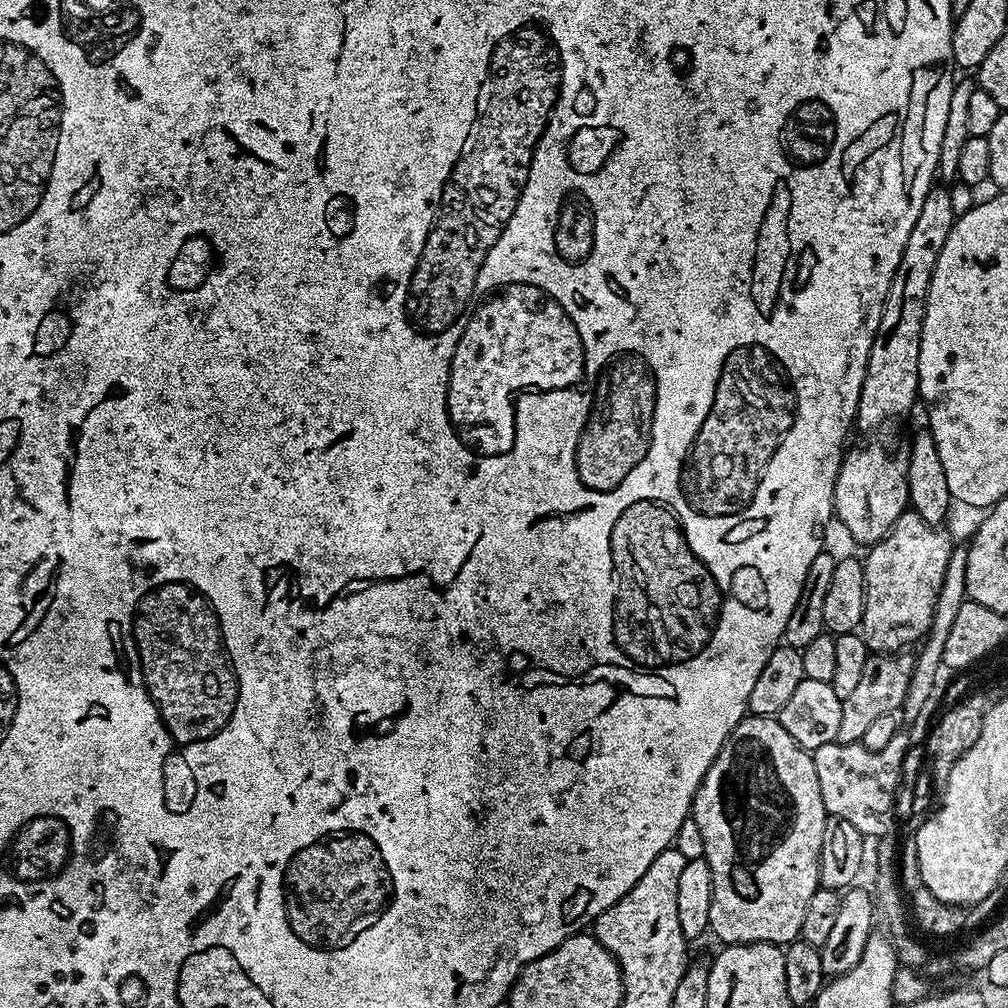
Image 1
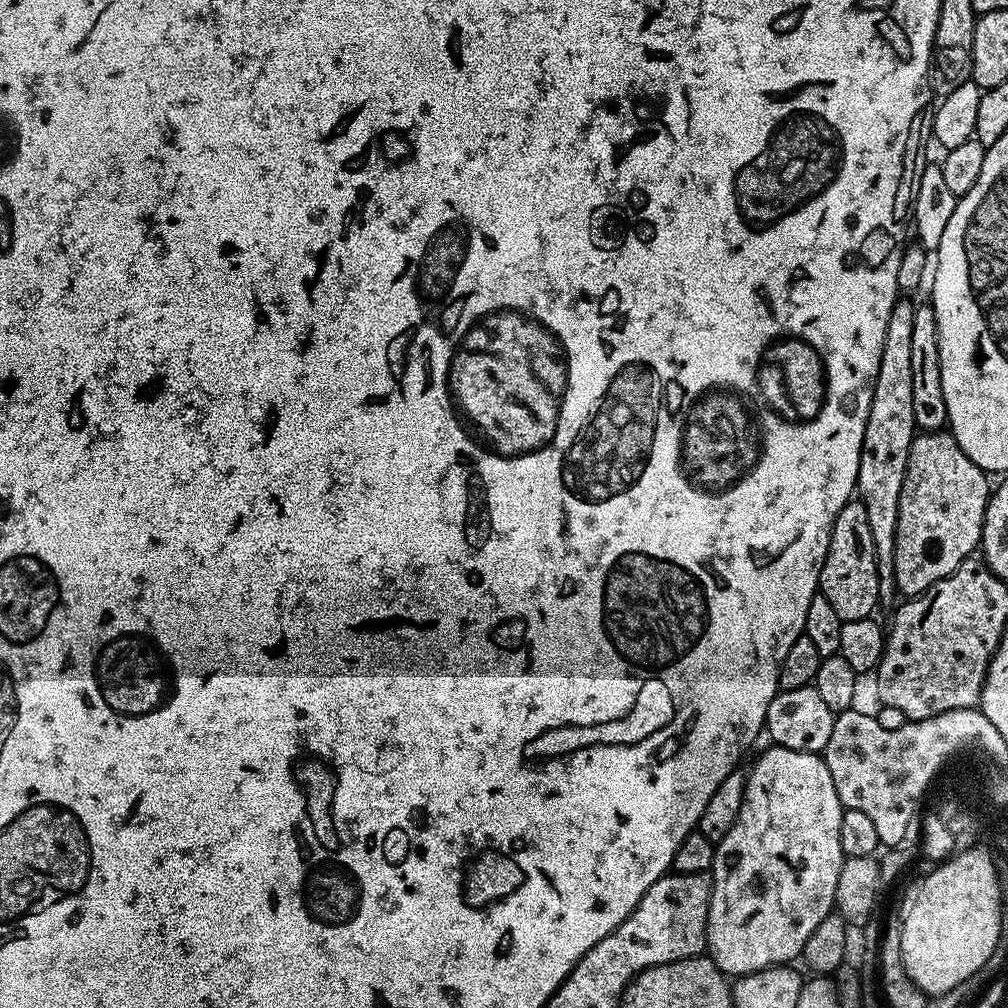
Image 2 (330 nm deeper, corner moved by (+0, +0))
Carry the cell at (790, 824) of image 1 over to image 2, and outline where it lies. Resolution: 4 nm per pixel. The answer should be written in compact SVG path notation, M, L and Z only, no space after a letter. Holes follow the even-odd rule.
M768 746L768 749L757 758L752 764L752 769L747 769L746 779L744 782L744 797L742 798L742 806L738 810L738 818L734 822L734 826L730 826L730 834L726 834L726 838L722 838L715 845L716 853L712 859L712 866L710 869L710 895L708 898L708 938L706 941L707 951L710 953L710 959L717 964L723 972L729 977L739 978L746 975L748 972L757 972L763 968L774 968L777 966L787 965L792 962L792 959L799 957L803 953L806 946L806 938L810 938L810 934L814 934L814 930L818 926L818 922L822 922L822 918L826 918L833 911L836 903L836 887L838 886L838 870L842 870L845 862L844 851L842 850L842 842L838 842L838 830L842 827L842 814L845 807L840 803L838 798L838 790L834 790L834 778L830 778L830 770L826 770L826 762L823 755L814 752L799 752L798 750L790 750L789 748L782 748L779 746Z

